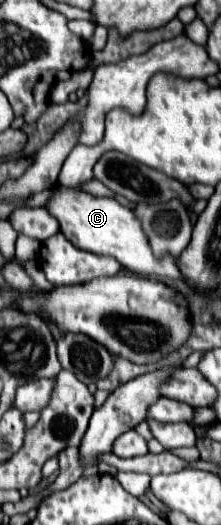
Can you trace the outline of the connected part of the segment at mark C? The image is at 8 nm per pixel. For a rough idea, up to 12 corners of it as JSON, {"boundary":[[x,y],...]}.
{"boundary":[[57,186],[59,232],[139,274],[181,278],[155,260],[141,222],[113,198]]}

